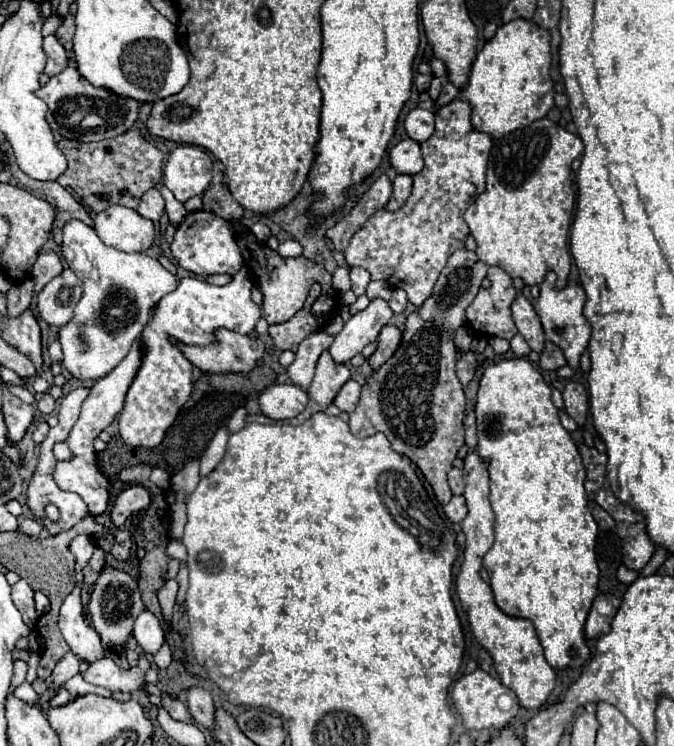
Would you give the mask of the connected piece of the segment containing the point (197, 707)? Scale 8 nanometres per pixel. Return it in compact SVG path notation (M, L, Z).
M190 688L188 690L188 710L196 724L200 724L206 730L212 730L216 726L216 706L210 696L210 692L202 688Z

